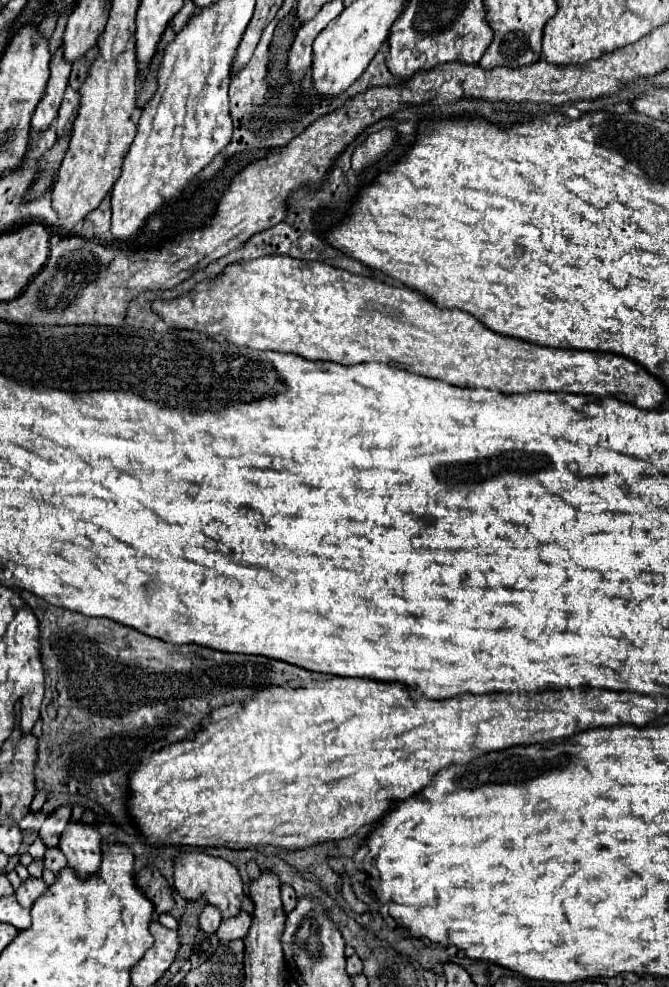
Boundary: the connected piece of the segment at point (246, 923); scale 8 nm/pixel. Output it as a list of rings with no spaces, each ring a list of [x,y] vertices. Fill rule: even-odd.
[[[238,911],[238,917],[230,917],[230,921],[222,921],[216,935],[220,941],[232,941],[232,939],[244,939],[244,935],[250,929],[250,915],[246,911]]]

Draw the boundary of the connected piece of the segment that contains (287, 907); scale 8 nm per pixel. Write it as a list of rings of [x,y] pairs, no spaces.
[[[282,885],[281,887],[281,899],[286,915],[294,909],[297,903],[295,891],[290,885]]]

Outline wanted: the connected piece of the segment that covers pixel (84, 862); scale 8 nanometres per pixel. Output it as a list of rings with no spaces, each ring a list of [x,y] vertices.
[[[70,821],[60,837],[60,849],[68,859],[68,867],[72,867],[78,877],[88,877],[98,871],[102,849],[100,833],[94,825]]]

